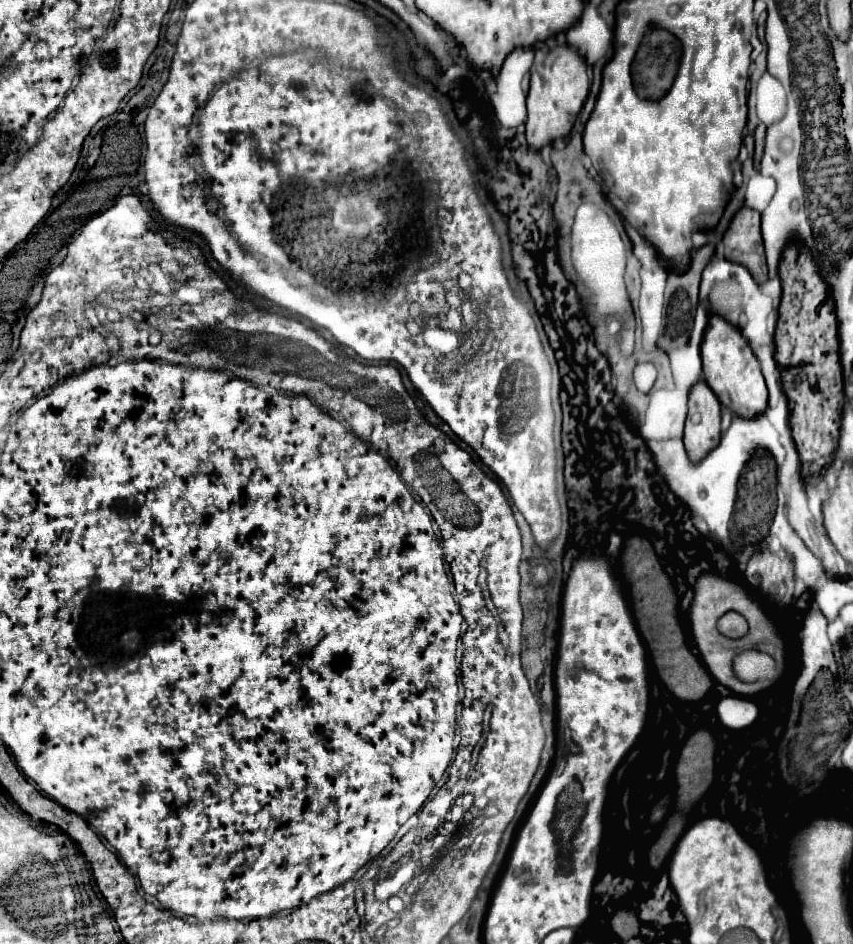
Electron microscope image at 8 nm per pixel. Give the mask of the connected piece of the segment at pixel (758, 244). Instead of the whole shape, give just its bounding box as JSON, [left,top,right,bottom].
[723,207,767,285]

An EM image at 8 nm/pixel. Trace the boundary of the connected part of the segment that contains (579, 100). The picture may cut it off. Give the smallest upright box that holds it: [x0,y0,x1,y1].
[527,45,589,151]

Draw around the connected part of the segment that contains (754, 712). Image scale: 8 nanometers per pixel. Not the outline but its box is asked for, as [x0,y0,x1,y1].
[717,697,759,729]

